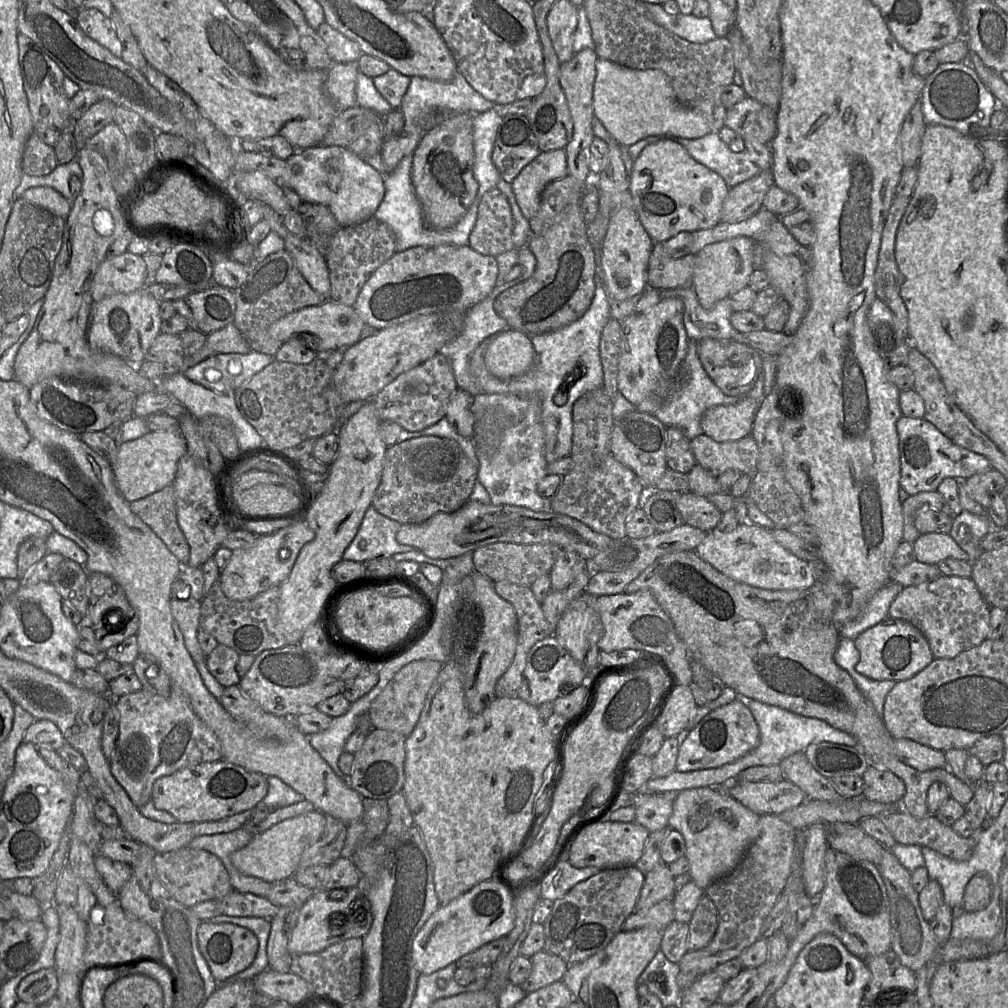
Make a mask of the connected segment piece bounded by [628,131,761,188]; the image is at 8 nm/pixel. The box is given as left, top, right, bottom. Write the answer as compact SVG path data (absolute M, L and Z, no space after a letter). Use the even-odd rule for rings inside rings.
M715 131L696 139L677 137L670 133L648 136L628 147L631 157L637 159L647 145L661 139L671 139L683 145L697 162L718 173L730 188L761 171L748 152L733 152Z

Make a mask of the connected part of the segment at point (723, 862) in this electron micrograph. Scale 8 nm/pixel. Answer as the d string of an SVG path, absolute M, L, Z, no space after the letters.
M716 788L682 790L672 802L672 806L673 813L668 827L683 835L685 856L690 865L689 874L692 881L703 890L715 880L735 870L748 847L760 834L760 815Z

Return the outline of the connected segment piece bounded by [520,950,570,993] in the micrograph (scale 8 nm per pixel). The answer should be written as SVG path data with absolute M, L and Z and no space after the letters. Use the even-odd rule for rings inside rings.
M542 950L530 957L532 969L525 981L520 985L526 993L562 980L570 966L561 957Z

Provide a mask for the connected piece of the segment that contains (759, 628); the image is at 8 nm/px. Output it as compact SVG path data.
M695 550L677 551L659 557L627 584L624 593L631 594L642 589L649 590L669 616L691 658L700 661L723 686L733 688L737 697L754 699L802 716L817 718L851 734L857 741L857 747L874 765L890 770L903 780L906 792L901 806L904 811L918 818L931 815L927 808L927 793L934 782L944 783L950 797L963 806L972 799L974 787L960 780L948 766L918 771L897 758L894 738L883 718L876 713L847 671L834 661L834 653L842 636L832 622L816 616L812 589L769 590L753 587L718 571L701 559Z

